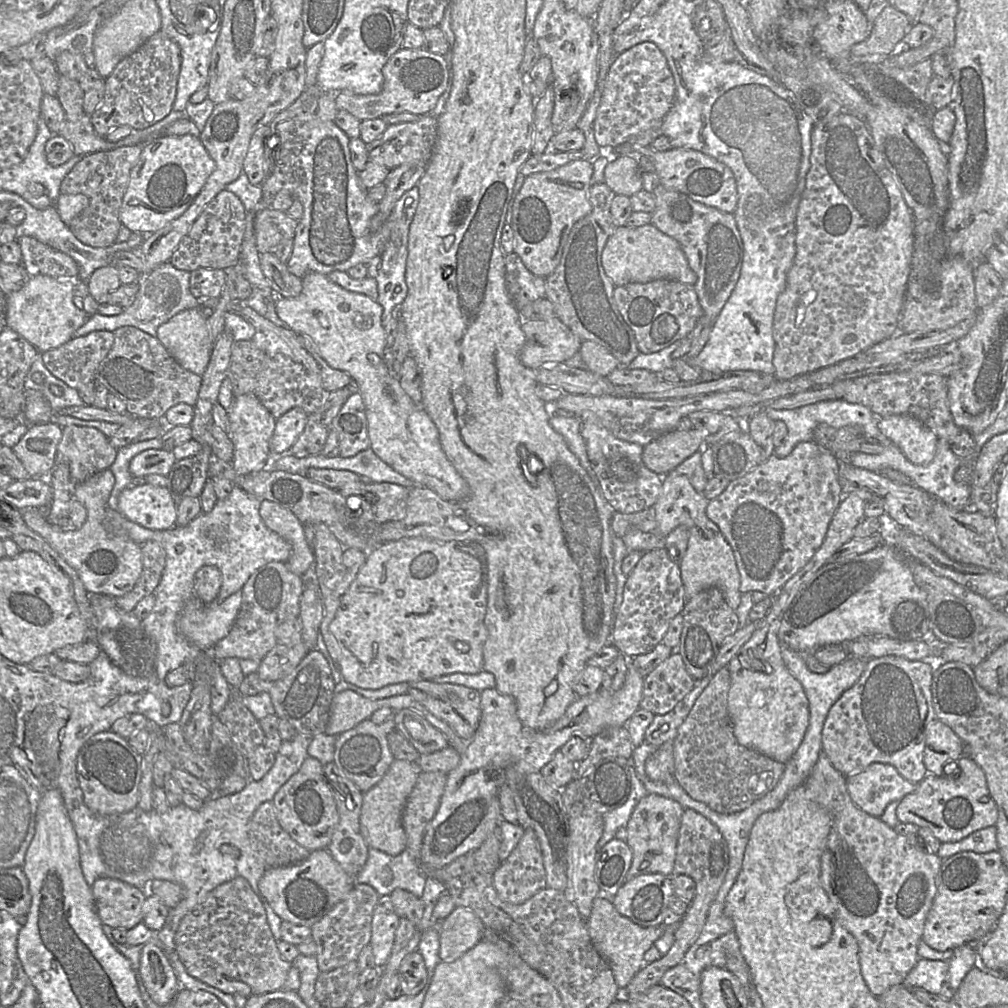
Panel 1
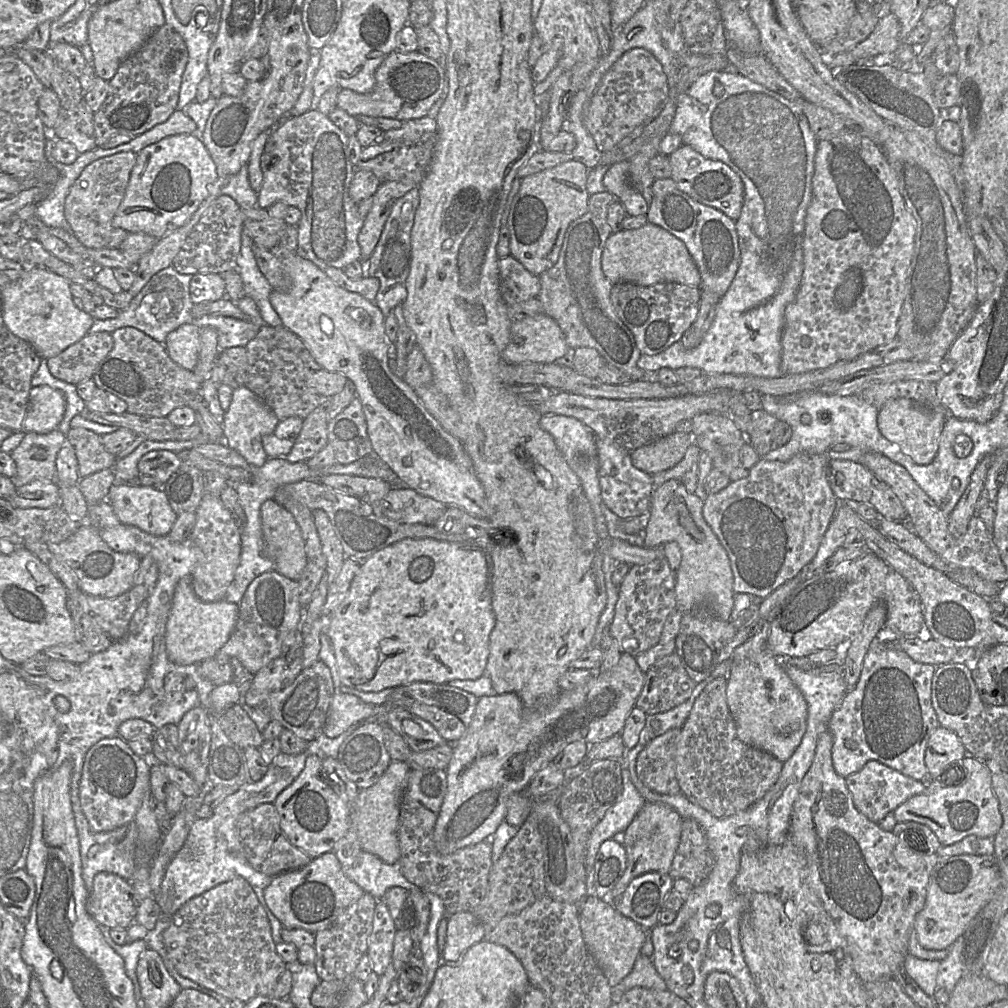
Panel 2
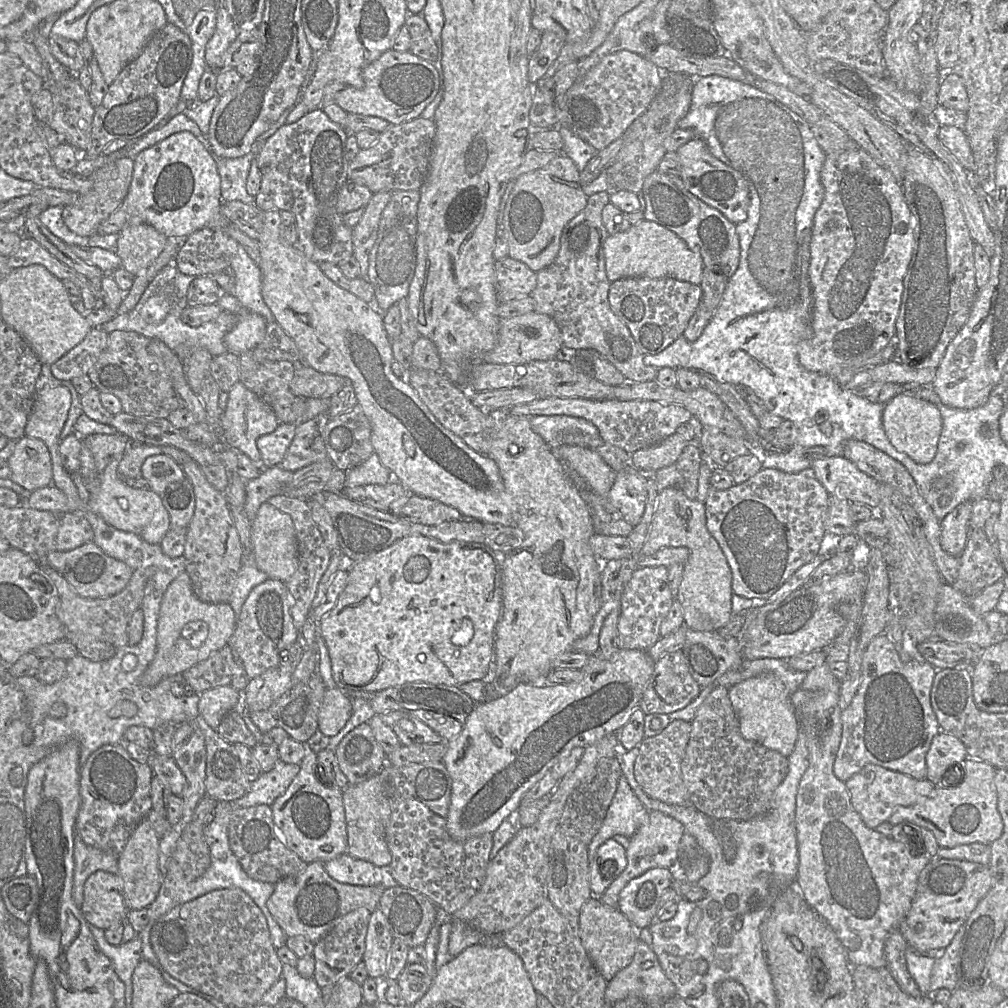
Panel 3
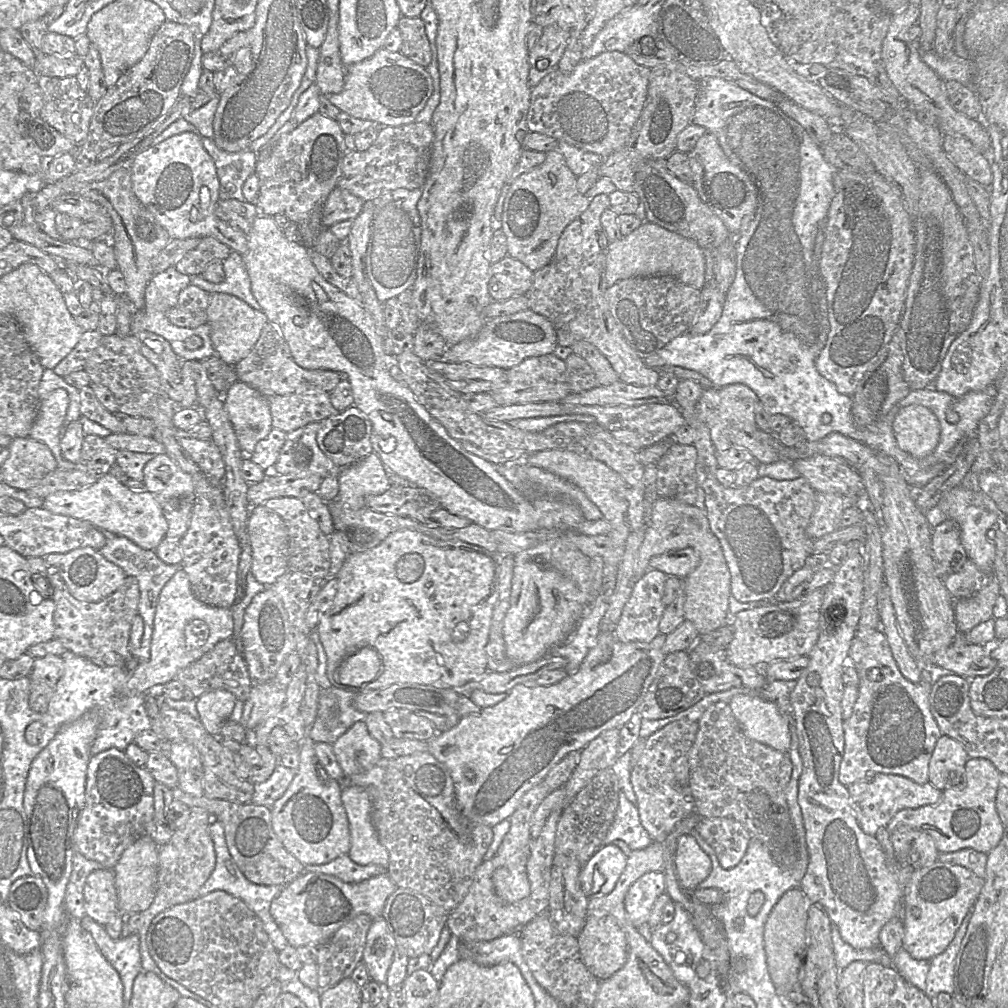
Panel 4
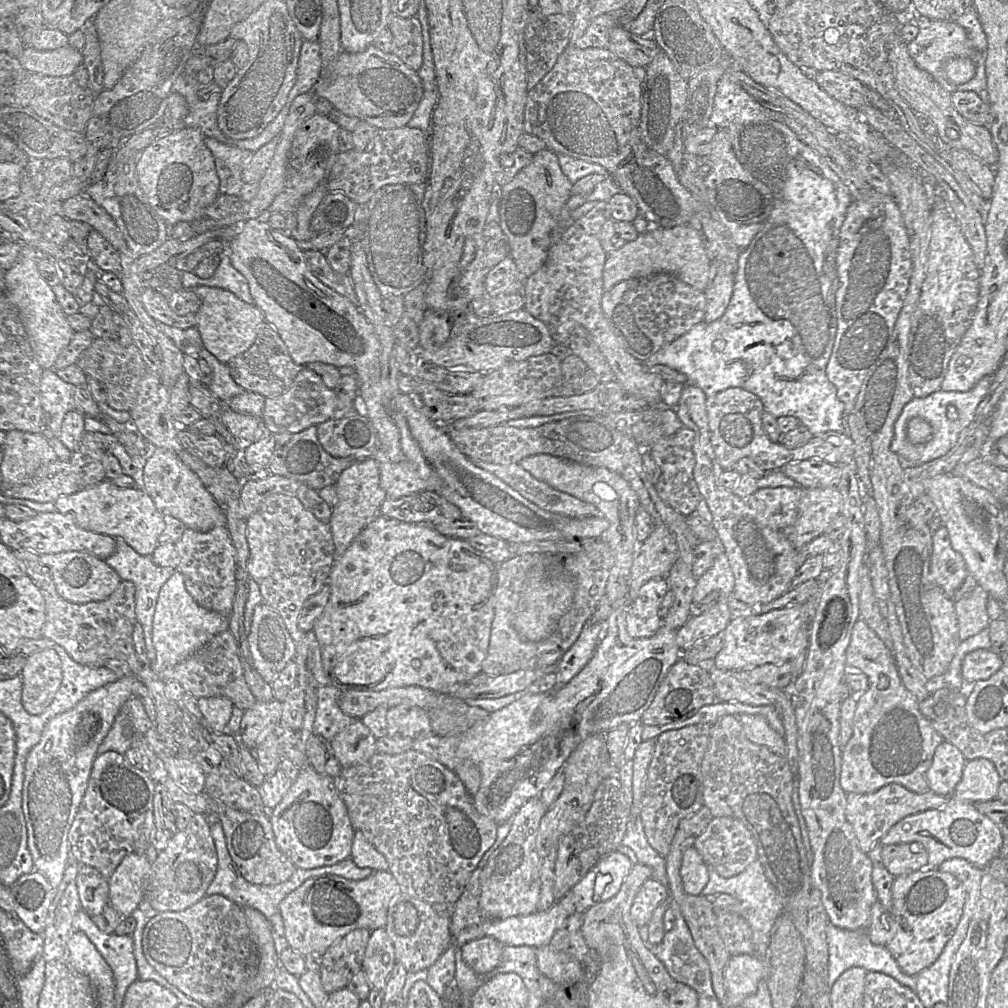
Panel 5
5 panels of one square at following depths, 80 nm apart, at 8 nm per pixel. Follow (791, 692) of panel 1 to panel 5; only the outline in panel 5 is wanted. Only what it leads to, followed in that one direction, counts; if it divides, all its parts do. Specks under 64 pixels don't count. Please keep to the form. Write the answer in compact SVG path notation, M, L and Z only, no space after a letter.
M741 714L735 717L741 723L749 741L765 746L771 752L786 758L787 750L784 737L774 731L763 716Z

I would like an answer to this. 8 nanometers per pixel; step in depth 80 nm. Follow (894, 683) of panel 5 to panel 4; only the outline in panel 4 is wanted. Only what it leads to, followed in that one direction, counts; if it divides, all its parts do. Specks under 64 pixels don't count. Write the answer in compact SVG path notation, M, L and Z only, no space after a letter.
M857 628L848 661L857 670L860 681L853 712L843 723L840 783L849 786L862 781L868 772L899 775L917 784L929 782L929 761L937 740L942 736L930 710L932 685L924 679L913 683L902 675L886 635L880 629L858 632Z

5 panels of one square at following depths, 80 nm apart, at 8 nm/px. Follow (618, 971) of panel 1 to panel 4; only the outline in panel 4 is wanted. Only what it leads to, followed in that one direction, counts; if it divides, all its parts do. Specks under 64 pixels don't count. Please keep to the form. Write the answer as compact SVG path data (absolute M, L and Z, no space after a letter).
M588 915L578 943L584 965L600 981L610 978L627 961L626 936L609 915Z

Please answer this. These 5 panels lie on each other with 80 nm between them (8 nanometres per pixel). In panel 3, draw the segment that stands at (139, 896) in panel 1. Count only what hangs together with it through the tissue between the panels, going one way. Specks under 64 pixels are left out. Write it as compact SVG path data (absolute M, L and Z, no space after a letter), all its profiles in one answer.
M99 870L89 876L84 886L81 911L89 925L102 930L126 922L129 909L118 873Z

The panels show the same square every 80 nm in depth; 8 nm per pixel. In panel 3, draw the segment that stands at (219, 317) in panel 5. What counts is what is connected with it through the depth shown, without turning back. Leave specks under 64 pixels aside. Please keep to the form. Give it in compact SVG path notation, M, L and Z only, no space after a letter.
M222 292L216 303L224 311L238 316L236 325L224 337L229 352L241 356L262 342L268 324L264 317L246 309L235 296L226 292Z

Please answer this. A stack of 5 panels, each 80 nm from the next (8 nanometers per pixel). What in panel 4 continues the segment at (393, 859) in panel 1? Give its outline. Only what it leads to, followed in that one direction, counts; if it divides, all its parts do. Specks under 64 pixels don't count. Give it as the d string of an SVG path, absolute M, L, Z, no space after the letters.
M344 854L326 864L308 865L302 874L308 872L332 875L345 883L360 883L378 875L388 874L388 868L375 864L359 865L353 862L348 854Z

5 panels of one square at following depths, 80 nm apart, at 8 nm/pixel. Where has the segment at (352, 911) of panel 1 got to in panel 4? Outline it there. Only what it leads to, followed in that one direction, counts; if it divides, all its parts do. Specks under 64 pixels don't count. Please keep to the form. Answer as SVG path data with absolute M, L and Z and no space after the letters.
M360 914L339 928L317 951L318 990L348 978L363 959L367 933L373 919Z

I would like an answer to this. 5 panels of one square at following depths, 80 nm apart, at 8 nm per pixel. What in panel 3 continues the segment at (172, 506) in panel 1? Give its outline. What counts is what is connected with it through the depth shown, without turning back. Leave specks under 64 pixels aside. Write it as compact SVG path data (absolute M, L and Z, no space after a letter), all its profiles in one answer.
M117 455L100 473L100 486L90 494L86 507L116 529L134 533L150 544L160 544L171 529L170 515L163 505L162 496L152 489L134 488L123 482L118 474L121 456Z

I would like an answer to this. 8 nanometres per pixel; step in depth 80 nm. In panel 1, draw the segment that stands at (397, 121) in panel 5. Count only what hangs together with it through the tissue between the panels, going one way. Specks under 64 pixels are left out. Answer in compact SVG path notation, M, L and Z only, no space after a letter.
M401 48L383 66L382 74L384 83L379 94L358 95L343 90L335 93L336 108L347 111L360 121L402 112L424 116L431 114L448 83L448 66L445 56L422 48Z

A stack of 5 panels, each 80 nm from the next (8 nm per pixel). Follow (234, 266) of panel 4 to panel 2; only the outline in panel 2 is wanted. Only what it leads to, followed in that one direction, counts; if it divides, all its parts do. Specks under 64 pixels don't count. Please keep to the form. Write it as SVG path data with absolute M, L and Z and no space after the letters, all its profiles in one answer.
M243 231L240 253L237 259L237 271L243 281L245 297L254 300L264 324L272 327L283 326L279 315L270 303L269 296L273 288L256 263L253 246L253 240Z

